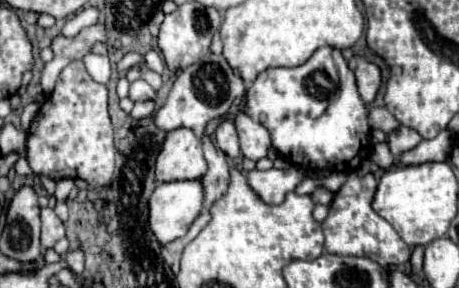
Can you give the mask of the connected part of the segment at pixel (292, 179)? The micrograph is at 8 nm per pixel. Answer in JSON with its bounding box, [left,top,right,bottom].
[245,165,305,205]

